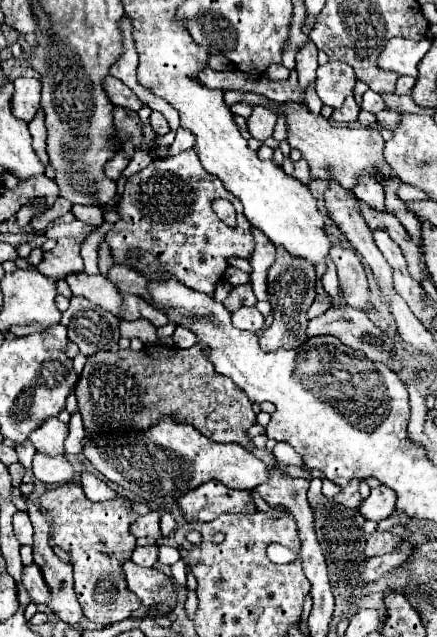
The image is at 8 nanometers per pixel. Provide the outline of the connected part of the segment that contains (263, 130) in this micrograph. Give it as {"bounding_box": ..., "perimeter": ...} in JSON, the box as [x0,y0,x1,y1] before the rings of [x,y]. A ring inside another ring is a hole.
{"bounding_box":[247,106,277,142],"perimeter":[[[253,106],[253,114],[247,118],[247,126],[249,126],[249,134],[253,138],[257,138],[259,142],[263,142],[265,138],[269,138],[273,134],[277,122],[277,114],[269,112],[263,106]]]}

